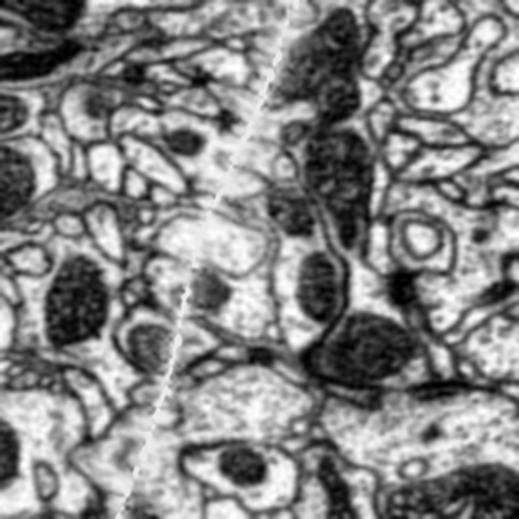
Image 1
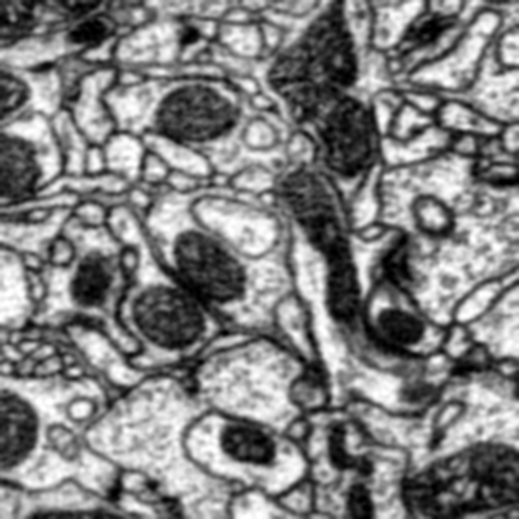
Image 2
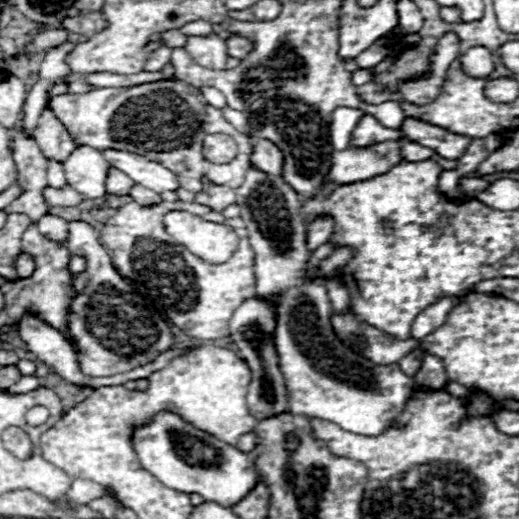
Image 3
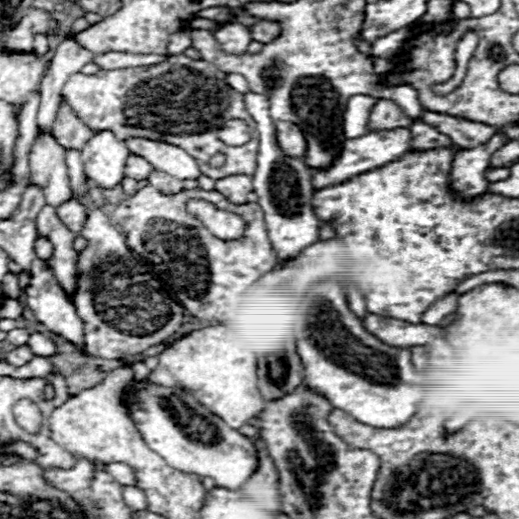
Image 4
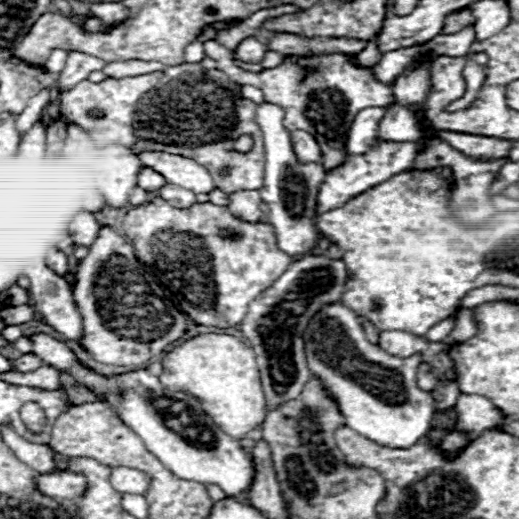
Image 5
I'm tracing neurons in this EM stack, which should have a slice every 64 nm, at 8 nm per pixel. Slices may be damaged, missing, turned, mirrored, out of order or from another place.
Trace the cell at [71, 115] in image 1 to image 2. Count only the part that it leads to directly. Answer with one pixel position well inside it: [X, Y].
[90, 116]

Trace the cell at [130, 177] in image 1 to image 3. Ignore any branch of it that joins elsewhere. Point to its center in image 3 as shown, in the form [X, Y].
[118, 184]

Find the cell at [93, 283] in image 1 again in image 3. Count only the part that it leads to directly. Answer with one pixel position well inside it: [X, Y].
[50, 292]

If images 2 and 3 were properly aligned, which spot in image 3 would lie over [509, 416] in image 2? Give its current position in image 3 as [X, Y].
[464, 430]

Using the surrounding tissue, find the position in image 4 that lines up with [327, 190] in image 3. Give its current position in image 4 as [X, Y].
[342, 176]

